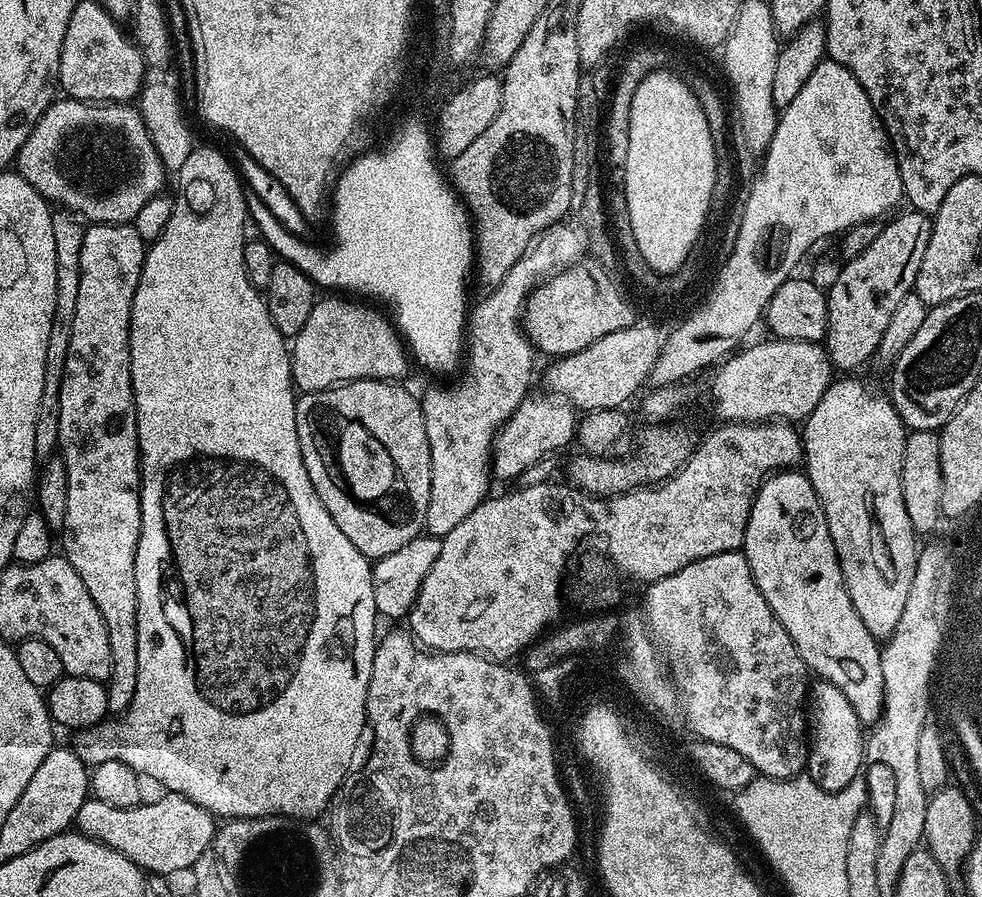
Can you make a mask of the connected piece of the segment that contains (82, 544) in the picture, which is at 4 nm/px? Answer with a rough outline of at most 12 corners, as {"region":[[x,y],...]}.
{"region":[[84,230],[57,442],[63,555],[138,686],[130,318],[146,241]]}

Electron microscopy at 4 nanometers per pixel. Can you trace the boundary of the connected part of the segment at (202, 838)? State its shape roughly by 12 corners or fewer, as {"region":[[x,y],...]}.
{"region":[[176,792],[84,800],[75,831],[153,876],[195,869],[217,817]]}

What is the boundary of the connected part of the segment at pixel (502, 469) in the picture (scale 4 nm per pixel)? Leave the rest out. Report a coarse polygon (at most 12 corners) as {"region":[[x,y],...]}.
{"region":[[529,395],[501,426],[490,472],[515,481],[576,438],[577,413]]}

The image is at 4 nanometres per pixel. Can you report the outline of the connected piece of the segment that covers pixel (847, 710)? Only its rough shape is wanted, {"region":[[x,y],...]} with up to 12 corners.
{"region":[[832,683],[808,699],[809,779],[828,792],[859,777],[864,726]]}

